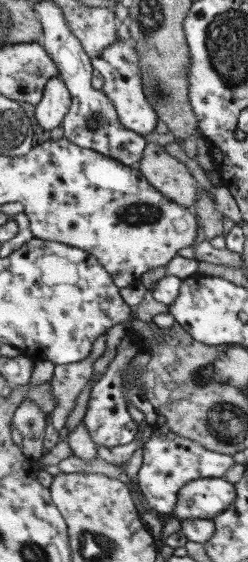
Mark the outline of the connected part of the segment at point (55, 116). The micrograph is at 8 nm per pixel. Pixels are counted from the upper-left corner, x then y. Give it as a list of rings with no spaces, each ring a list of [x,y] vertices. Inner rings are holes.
[[[52,78],[44,86],[41,102],[35,106],[35,119],[43,129],[59,127],[71,106],[71,95],[60,78]]]

